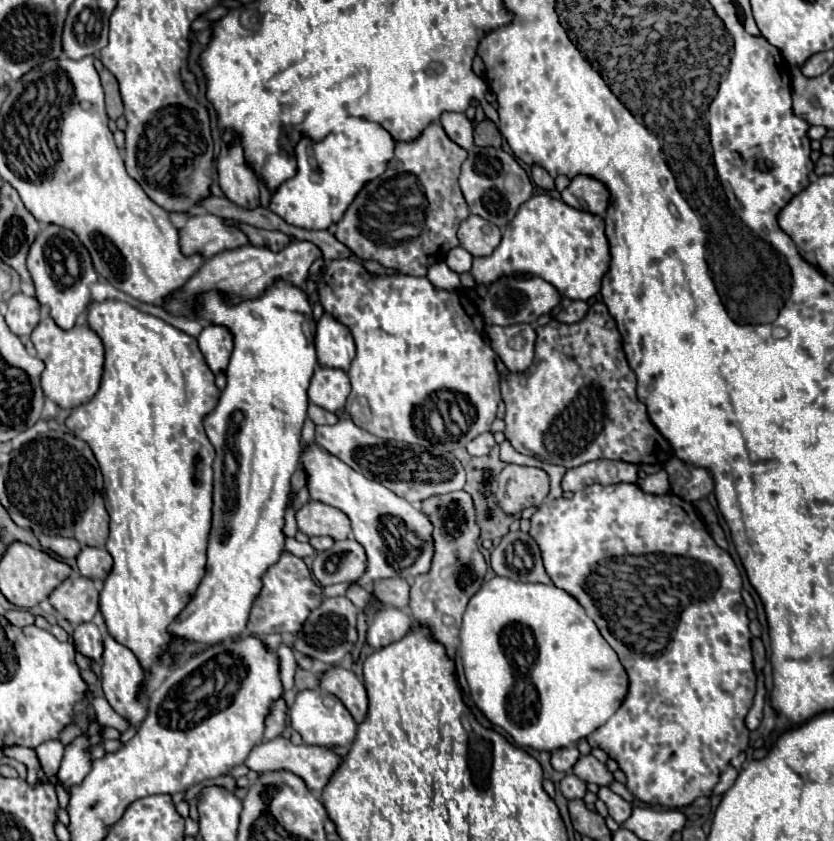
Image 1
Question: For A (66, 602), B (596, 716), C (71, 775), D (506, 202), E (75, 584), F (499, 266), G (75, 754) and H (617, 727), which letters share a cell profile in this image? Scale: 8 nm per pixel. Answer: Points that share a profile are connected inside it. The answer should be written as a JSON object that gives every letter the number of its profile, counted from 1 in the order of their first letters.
{"A":1,"B":2,"C":3,"D":4,"E":1,"F":5,"G":3,"H":6}

